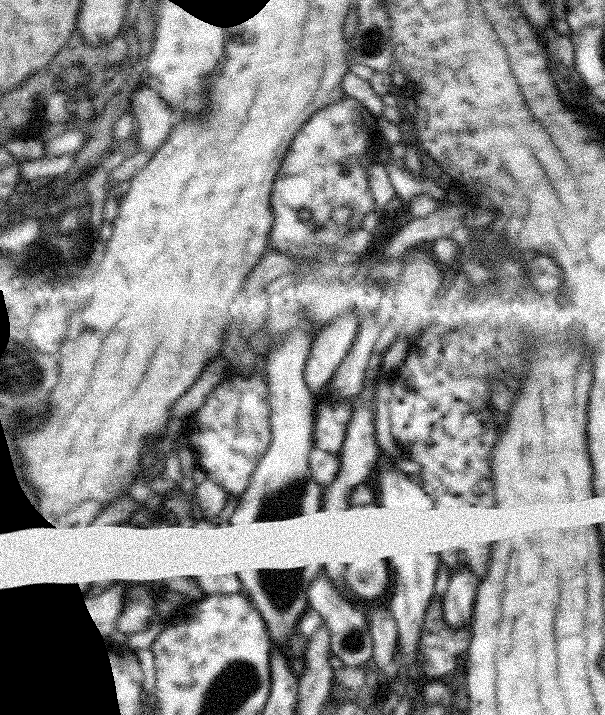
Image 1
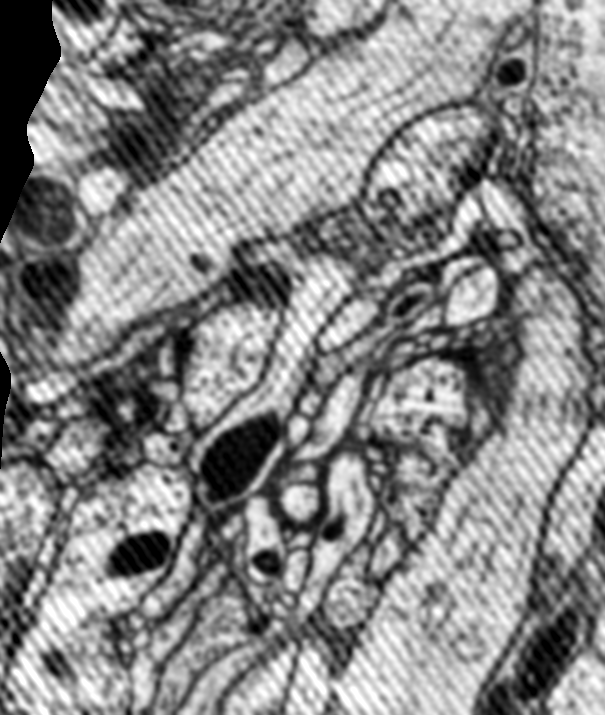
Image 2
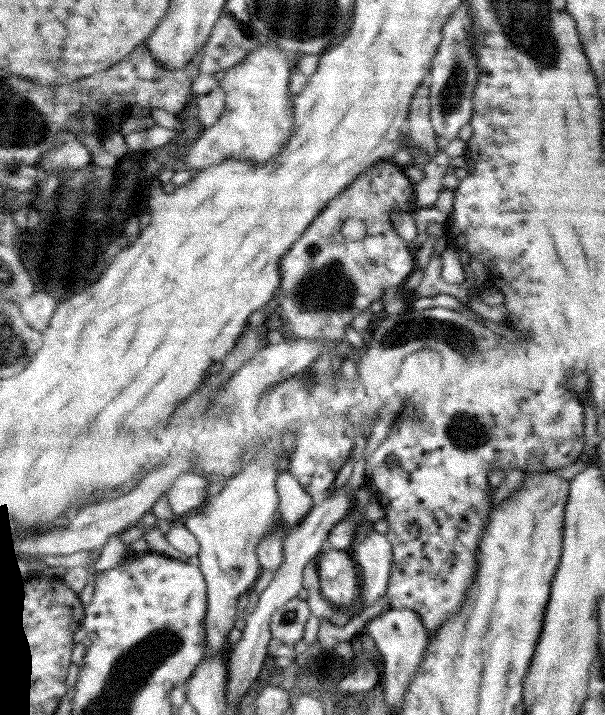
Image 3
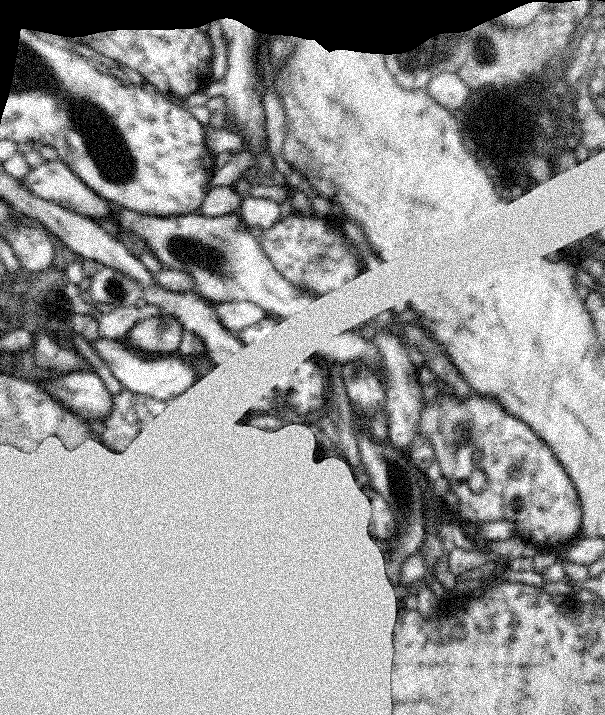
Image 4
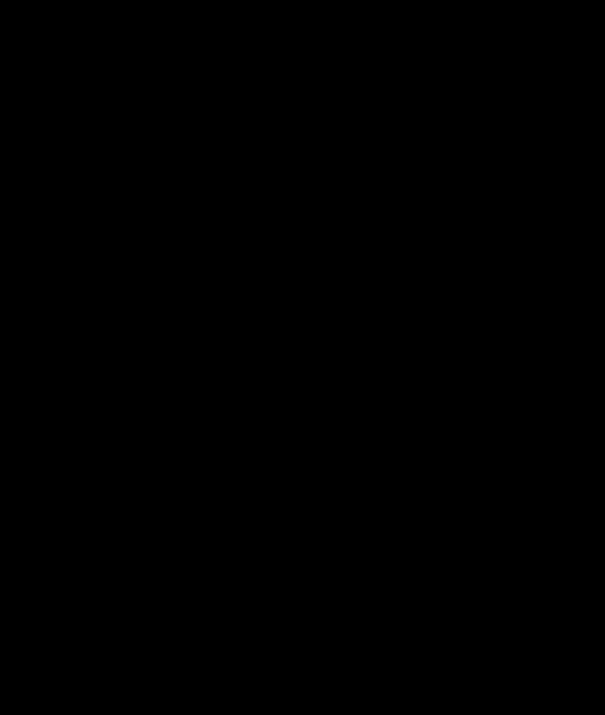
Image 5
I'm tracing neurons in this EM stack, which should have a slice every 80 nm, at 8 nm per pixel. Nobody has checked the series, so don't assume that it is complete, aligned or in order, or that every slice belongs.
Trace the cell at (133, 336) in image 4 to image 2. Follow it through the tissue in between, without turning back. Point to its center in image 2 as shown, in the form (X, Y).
(302, 503)

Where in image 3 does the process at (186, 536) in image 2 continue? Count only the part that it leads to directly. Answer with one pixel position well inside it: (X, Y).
(207, 690)

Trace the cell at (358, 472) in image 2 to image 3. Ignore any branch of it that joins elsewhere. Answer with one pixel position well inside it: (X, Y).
(374, 558)

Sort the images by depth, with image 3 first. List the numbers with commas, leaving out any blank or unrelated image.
3, 4, 1, 2

